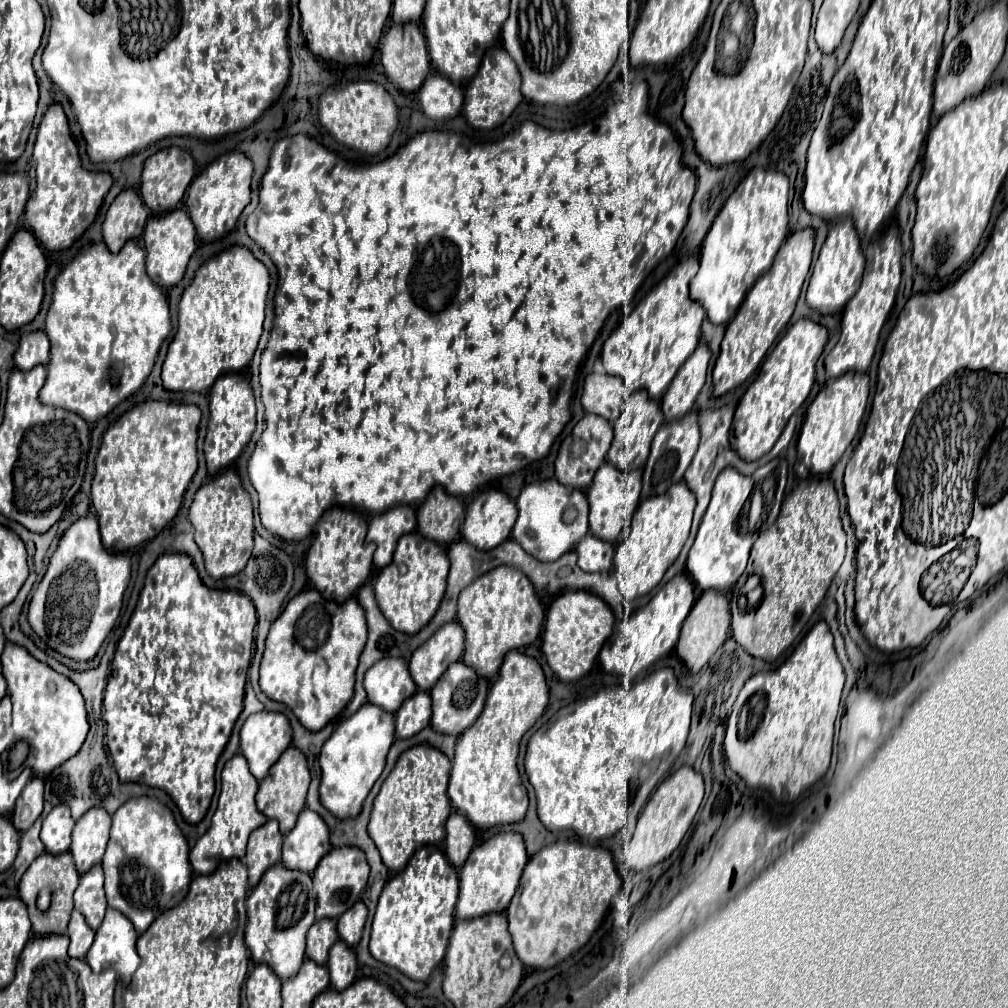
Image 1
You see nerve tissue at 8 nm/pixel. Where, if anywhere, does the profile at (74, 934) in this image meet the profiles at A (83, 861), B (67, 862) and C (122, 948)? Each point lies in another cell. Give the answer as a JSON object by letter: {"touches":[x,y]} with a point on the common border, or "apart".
{"A":"apart","B":{"touches":[68,921]},"C":{"touches":[91,945]}}

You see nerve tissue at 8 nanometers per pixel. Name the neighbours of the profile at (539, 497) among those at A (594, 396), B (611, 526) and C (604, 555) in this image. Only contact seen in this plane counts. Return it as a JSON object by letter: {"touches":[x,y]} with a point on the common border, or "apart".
{"A":"apart","B":{"touches":[588,511]},"C":{"touches":[580,540]}}

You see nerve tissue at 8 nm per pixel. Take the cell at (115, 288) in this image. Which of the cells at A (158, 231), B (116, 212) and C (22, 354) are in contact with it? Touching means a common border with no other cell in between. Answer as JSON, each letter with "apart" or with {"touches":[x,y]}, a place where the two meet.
{"A":{"touches":[145,269]},"B":{"touches":[120,248]},"C":{"touches":[49,346]}}

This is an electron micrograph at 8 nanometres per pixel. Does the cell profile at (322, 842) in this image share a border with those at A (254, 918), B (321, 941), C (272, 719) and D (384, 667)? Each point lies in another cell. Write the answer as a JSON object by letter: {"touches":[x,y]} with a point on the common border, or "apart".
{"A":{"touches":[295,869]},"B":"apart","C":"apart","D":"apart"}

